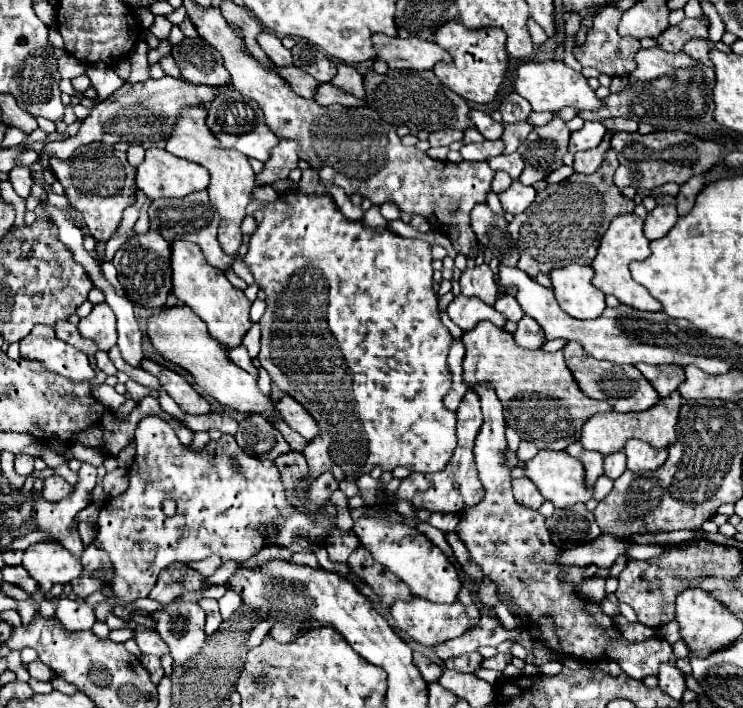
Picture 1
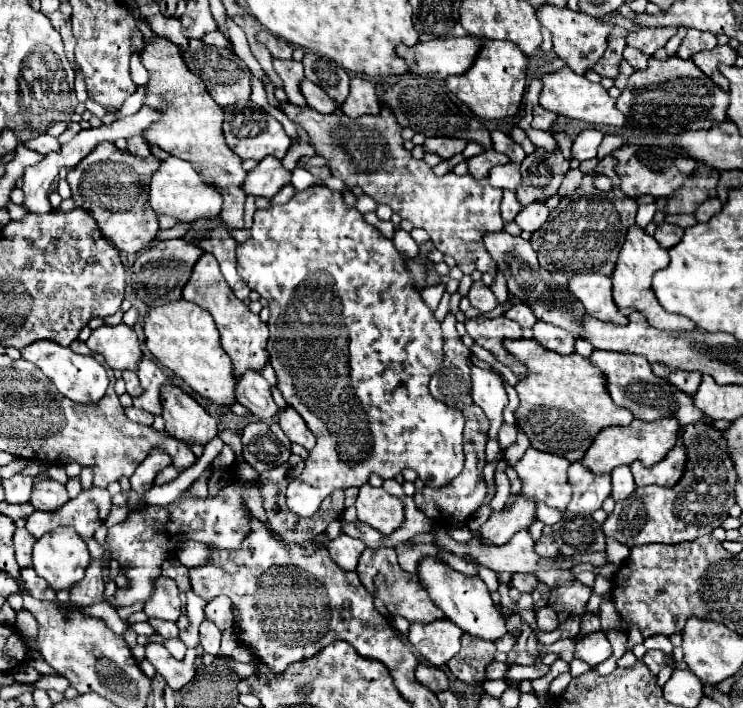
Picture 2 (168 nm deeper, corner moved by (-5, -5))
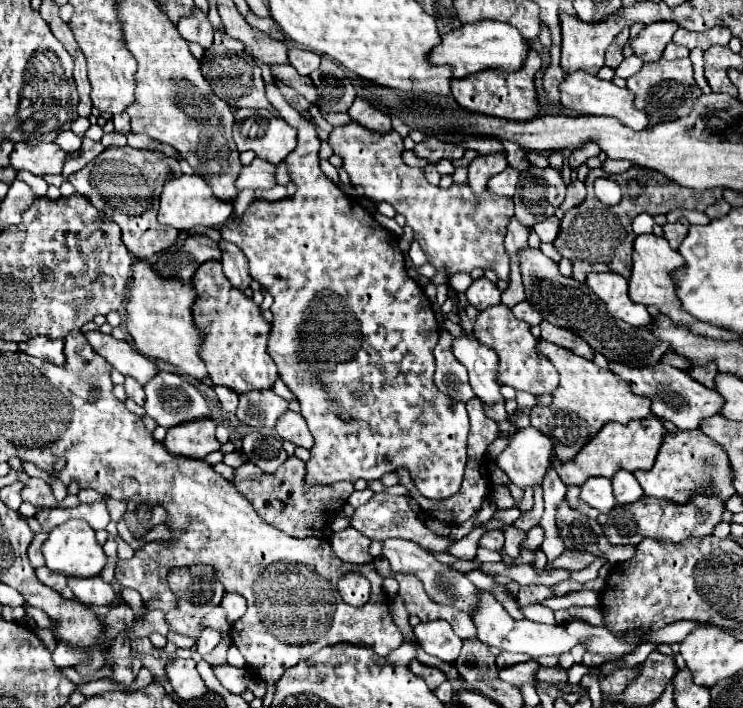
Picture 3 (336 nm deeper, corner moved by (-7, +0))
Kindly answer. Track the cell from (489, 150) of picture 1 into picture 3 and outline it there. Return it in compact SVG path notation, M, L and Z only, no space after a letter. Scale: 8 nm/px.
M496 152L496 154L488 154L488 156L476 156L474 162L470 162L470 166L468 166L468 182L474 190L474 194L482 194L486 190L488 178L502 172L506 166L508 166L508 162L506 162L504 152Z

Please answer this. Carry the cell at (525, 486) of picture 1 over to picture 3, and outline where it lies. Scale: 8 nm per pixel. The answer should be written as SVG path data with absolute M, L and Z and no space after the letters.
M488 530L480 542L484 548L490 548L490 550L500 550L504 546L504 532L502 530Z

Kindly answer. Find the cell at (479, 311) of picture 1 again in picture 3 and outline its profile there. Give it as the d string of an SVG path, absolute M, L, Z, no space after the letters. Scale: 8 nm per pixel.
M498 304L482 310L474 322L474 336L484 344L490 346L500 358L500 374L498 382L508 384L516 390L530 392L534 396L548 394L558 386L558 372L550 360L536 354L536 338L530 334L530 326L518 318L514 318L512 310Z

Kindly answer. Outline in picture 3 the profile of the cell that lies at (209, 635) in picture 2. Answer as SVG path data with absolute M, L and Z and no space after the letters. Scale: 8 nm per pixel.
M204 628L200 638L198 638L198 652L200 654L208 654L210 650L214 650L220 642L220 632L214 628Z

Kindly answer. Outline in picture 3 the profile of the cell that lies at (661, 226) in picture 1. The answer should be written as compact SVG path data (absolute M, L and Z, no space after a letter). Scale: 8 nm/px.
M680 218L678 222L674 222L674 224L666 224L664 226L664 238L670 242L670 246L676 250L678 246L680 246L680 242L686 238L686 234L688 234L688 220L684 220L684 218Z

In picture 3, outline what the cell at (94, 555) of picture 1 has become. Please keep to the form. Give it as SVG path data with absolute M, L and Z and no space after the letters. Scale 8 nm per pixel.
M94 576L94 578L70 578L68 586L74 592L74 596L80 602L84 602L84 604L108 606L108 604L116 602L116 592L112 590L110 584L106 584L102 580L102 576Z

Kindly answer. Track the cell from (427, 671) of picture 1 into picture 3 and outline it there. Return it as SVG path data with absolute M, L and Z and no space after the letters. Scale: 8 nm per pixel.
M412 660L408 668L410 668L410 672L412 672L412 674L420 676L420 678L426 682L426 686L428 686L430 690L436 690L436 688L446 680L446 674L444 674L440 668L424 666L424 664L420 664L418 660Z

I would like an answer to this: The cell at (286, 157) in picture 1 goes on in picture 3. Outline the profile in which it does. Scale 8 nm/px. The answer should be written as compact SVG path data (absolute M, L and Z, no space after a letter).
M254 158L254 162L250 166L244 166L238 180L236 180L238 190L244 188L274 188L276 186L276 166L262 160L262 158Z

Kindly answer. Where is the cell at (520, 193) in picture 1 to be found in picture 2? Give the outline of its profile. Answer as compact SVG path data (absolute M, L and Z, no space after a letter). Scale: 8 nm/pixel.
M532 203L532 207L524 207L520 211L520 215L516 217L516 223L520 225L522 231L534 233L546 223L548 215L550 215L550 211L548 211L548 207L544 203Z

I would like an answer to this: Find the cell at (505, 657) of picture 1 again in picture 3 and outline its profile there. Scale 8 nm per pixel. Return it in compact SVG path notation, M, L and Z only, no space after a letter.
M560 666L554 668L540 668L536 672L536 680L548 680L548 682L566 682L566 670Z

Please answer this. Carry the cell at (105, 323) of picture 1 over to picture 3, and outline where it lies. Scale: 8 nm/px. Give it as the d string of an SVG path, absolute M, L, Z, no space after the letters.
M100 330L86 332L84 336L90 346L100 356L104 356L120 374L132 376L140 384L146 384L154 374L158 374L158 366L150 358L138 354L138 350L126 340L116 340L112 334L102 334Z

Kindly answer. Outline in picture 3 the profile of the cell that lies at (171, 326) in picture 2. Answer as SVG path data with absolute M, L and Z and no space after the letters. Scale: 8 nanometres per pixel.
M134 258L134 282L130 288L128 300L128 320L126 330L132 336L140 354L148 358L160 358L172 366L186 372L190 378L202 382L208 378L206 364L200 358L200 348L204 342L202 332L198 330L192 314L192 306L198 298L196 290L190 284L178 280L160 280L154 268L146 260Z

